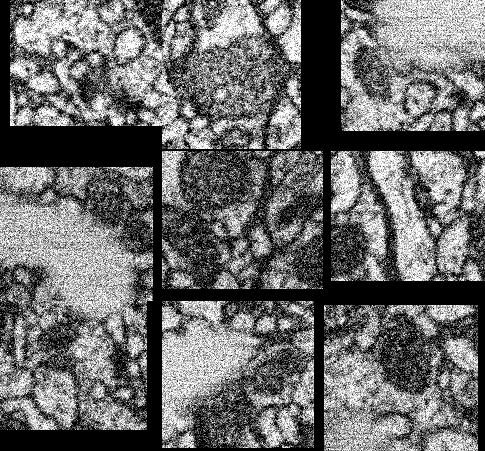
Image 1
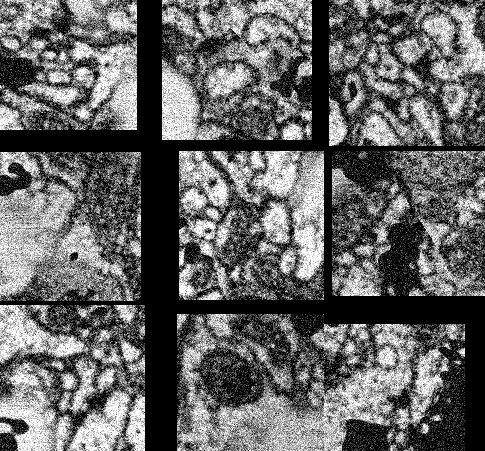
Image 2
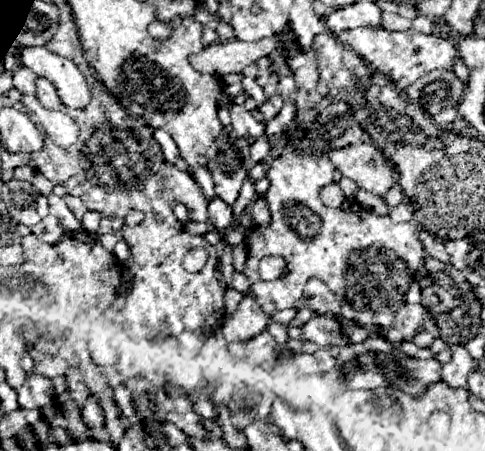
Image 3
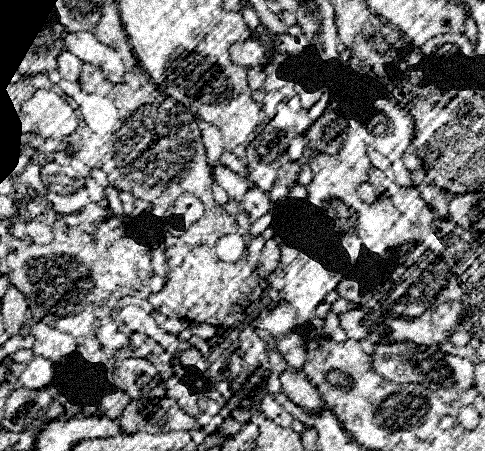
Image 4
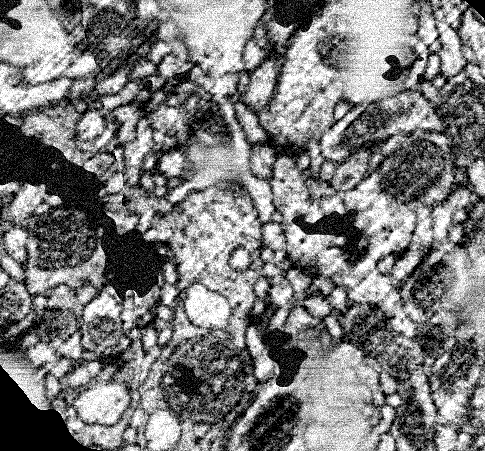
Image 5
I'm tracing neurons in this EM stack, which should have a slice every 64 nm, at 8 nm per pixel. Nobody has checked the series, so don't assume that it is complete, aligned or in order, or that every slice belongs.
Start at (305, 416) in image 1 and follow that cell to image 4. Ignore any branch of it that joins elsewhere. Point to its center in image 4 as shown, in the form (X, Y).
(367, 193)

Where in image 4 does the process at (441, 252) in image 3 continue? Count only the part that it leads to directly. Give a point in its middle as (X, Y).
(433, 195)

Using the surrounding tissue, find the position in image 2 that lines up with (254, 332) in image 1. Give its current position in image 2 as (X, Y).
(71, 88)

